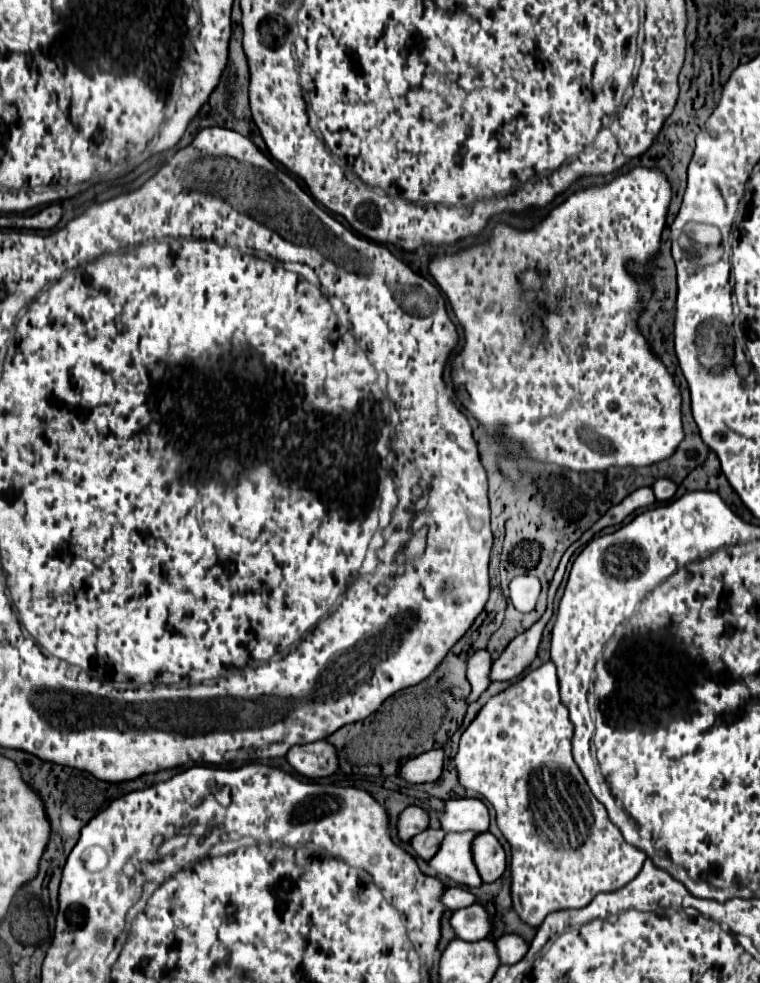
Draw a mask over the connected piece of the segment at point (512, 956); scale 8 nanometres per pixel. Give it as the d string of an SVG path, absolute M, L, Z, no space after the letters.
M510 934L510 936L504 936L504 938L496 940L496 950L498 950L500 964L516 964L524 958L524 954L528 950L528 944L520 936Z

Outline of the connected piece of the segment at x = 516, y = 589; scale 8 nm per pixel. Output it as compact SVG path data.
M516 576L510 582L510 600L516 610L530 612L536 606L540 594L540 582L532 576Z

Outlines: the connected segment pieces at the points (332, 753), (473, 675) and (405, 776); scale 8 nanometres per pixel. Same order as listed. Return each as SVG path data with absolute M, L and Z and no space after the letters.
M326 740L292 746L286 754L286 760L298 774L306 778L322 778L338 770L336 750Z
M476 650L466 660L466 678L472 684L472 702L478 700L478 696L488 688L488 670L490 670L490 656L486 650Z
M430 750L416 758L410 758L398 772L398 776L410 784L422 784L422 782L434 782L438 780L444 764L444 752L442 750Z

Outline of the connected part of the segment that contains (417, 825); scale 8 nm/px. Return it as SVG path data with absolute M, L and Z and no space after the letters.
M408 806L398 816L398 822L396 822L398 838L408 842L412 836L416 836L418 832L426 830L426 826L428 826L428 814L422 808L418 808L418 806Z

